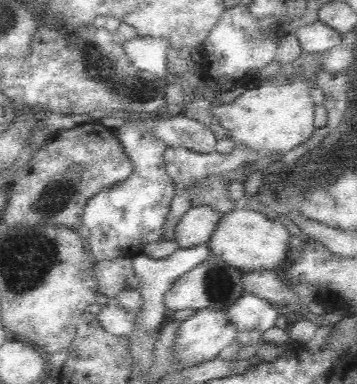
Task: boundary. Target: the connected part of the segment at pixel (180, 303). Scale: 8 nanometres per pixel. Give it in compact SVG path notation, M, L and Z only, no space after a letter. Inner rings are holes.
M210 254L204 263L194 266L190 272L186 272L170 285L169 290L163 296L166 308L174 312L185 308L192 308L194 311L202 309L225 311L244 294L240 276L242 276L240 270L226 265L223 260Z

